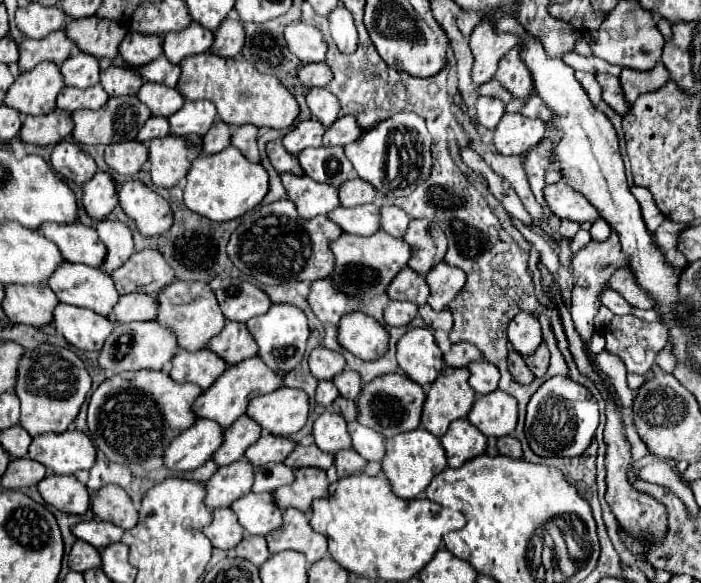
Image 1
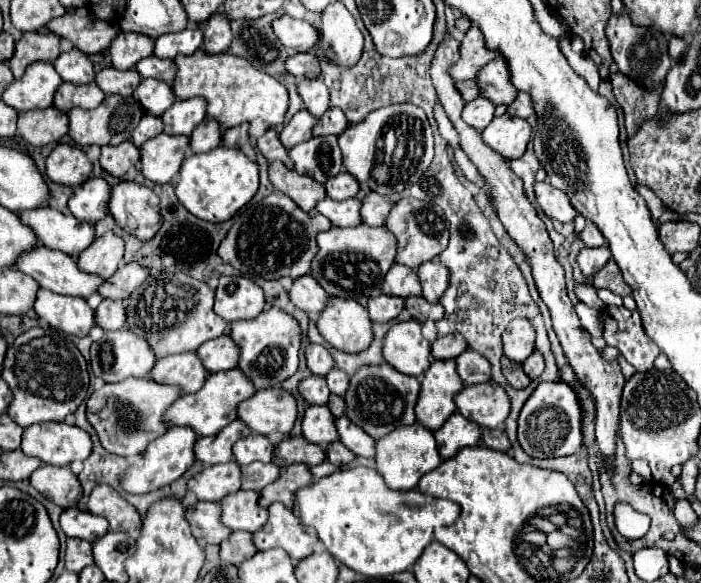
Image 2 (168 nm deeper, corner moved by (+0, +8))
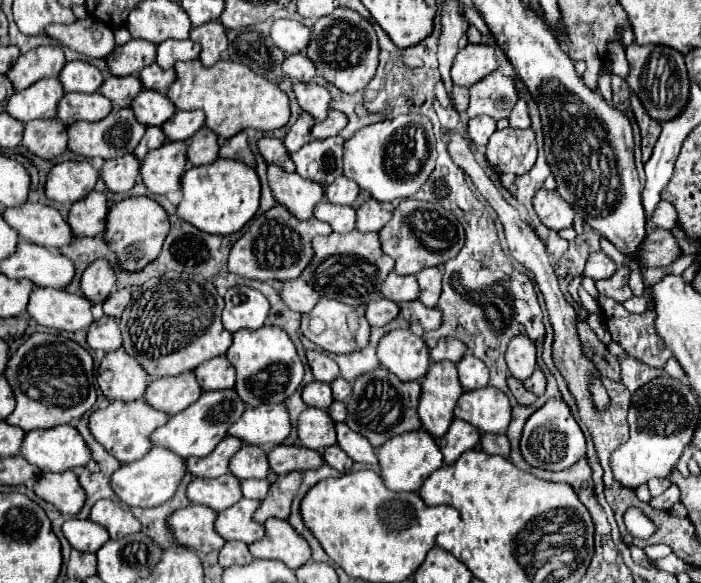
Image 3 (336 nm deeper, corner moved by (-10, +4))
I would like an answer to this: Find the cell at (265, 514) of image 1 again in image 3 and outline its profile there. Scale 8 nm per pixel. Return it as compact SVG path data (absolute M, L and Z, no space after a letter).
M242 498L234 506L222 510L216 520L216 532L226 540L242 540L252 544L266 532L264 524L254 520L254 512L260 506L258 500Z

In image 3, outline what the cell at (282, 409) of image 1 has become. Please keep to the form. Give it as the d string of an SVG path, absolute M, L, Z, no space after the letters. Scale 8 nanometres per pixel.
M278 402L248 408L242 418L230 426L230 436L236 436L246 444L276 446L286 440L290 430L290 412L284 402Z

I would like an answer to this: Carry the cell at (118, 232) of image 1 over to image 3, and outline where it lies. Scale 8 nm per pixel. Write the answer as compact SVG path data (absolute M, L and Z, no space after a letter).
M104 258L94 260L84 270L80 284L82 284L82 292L92 304L104 302L110 296L110 292L114 292L116 288L116 270Z

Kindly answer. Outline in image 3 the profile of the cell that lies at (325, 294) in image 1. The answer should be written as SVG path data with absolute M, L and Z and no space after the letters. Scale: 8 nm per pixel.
M302 278L284 282L284 288L282 288L280 296L288 304L290 310L300 312L300 314L310 312L318 304L318 300L320 300L318 292L314 288L310 288Z

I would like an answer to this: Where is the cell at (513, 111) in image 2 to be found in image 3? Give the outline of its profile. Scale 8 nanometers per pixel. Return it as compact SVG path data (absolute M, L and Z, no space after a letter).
M518 100L518 104L514 106L512 114L508 116L508 120L510 120L512 128L530 128L530 116L528 116L526 100Z

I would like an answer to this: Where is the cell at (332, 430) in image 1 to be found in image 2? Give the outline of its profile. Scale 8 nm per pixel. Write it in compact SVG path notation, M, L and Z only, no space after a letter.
M308 406L302 418L302 434L308 442L326 446L338 438L334 416L328 406Z

